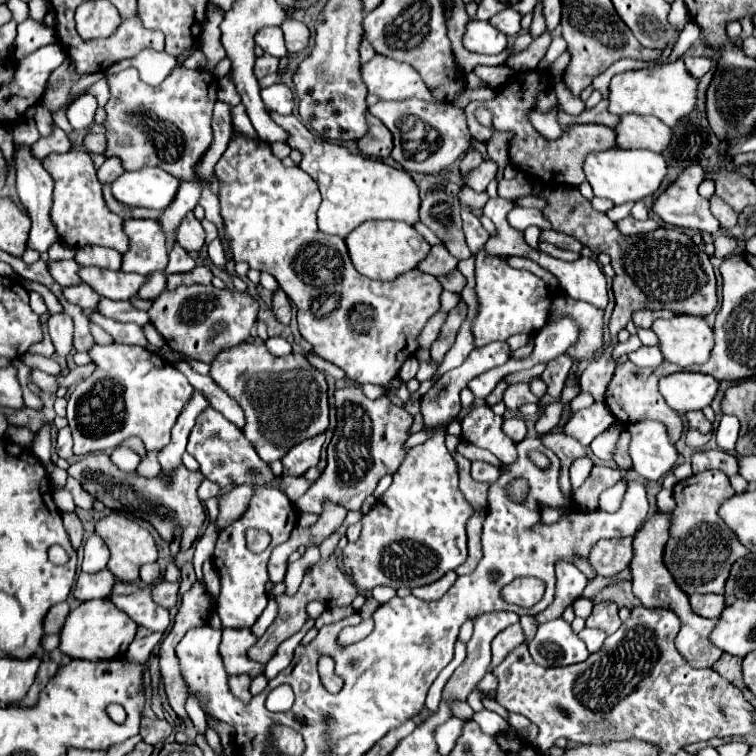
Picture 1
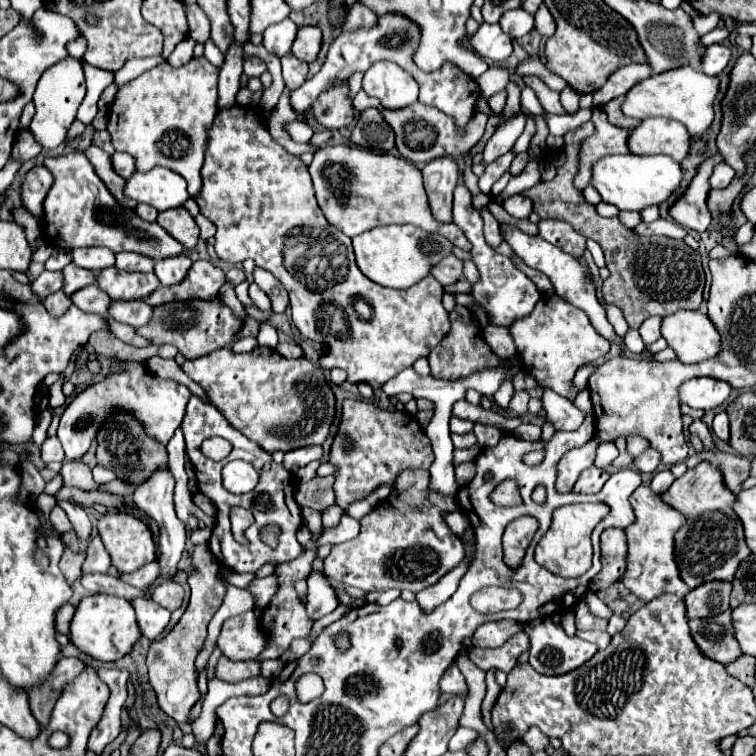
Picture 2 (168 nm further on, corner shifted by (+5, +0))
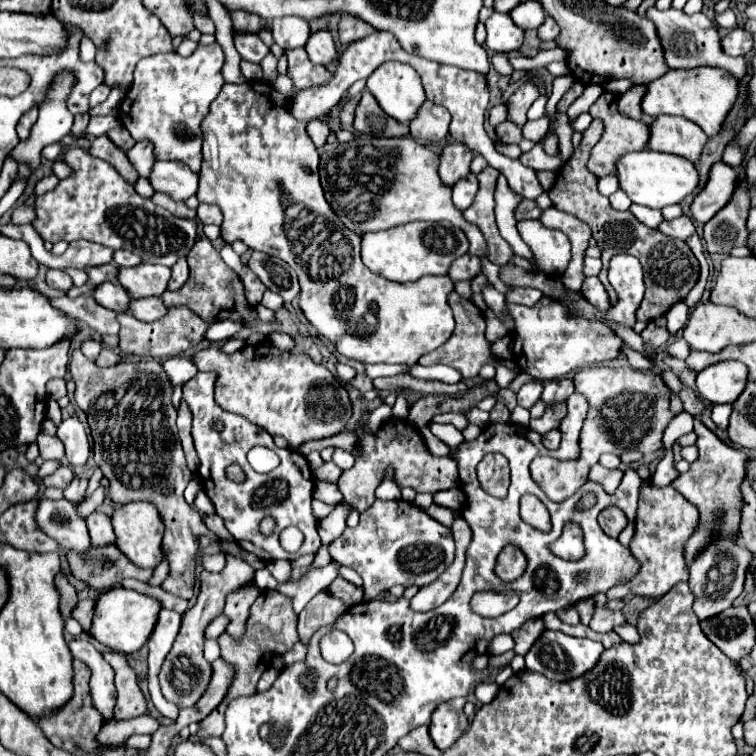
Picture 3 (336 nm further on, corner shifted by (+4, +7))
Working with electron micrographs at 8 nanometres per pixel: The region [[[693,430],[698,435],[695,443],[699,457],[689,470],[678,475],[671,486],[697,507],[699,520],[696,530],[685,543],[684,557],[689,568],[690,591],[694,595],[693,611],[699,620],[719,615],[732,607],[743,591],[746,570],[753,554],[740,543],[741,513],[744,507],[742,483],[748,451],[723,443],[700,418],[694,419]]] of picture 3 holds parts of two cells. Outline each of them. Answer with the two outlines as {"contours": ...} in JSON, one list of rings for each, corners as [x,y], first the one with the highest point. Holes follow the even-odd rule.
{"contours":[[[[699,417],[694,419],[693,430],[698,435],[695,445],[699,449],[699,457],[693,461],[688,471],[679,474],[678,478],[671,482],[671,486],[695,505],[699,512],[696,530],[685,543],[684,557],[688,567],[715,542],[740,542],[739,526],[744,507],[741,486],[745,478],[745,463],[750,458],[748,451],[723,443]]],[[[727,540],[715,542],[689,566],[690,591],[694,595],[693,611],[699,620],[719,615],[732,607],[735,599],[743,591],[746,570],[753,554],[740,542]]]]}

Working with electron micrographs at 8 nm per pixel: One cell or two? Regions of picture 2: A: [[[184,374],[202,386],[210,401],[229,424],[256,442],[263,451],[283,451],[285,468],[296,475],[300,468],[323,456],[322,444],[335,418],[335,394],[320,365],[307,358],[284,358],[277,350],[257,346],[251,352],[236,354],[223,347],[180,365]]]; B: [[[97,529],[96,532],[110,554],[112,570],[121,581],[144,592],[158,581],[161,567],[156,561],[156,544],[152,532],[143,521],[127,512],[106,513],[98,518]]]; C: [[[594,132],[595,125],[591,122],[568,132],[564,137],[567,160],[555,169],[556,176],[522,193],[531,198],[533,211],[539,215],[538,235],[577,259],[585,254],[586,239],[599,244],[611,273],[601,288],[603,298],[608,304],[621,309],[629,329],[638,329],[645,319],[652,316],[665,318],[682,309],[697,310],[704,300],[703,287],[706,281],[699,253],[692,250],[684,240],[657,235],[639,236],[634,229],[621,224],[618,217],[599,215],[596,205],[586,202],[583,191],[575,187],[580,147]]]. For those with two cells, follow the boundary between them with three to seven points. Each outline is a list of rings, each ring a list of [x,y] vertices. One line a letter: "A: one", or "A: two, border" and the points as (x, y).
A: two, border (320, 445), (304, 445), (285, 452)
B: two, border (155, 561), (150, 561), (132, 572), (119, 572), (117, 574)
C: two, border (540, 219), (549, 217), (562, 219), (586, 238)

